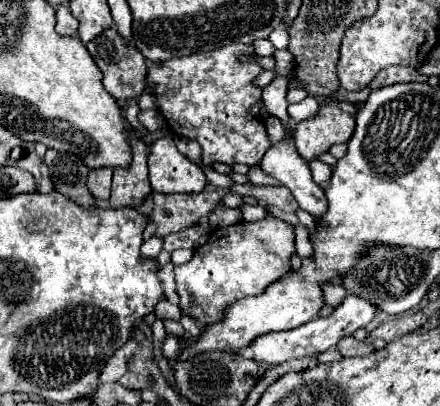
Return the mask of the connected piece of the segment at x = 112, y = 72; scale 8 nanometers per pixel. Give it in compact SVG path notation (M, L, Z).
M108 28L104 30L98 38L88 42L88 52L94 58L94 62L98 64L98 68L104 74L104 88L116 98L116 100L128 100L128 98L138 98L144 92L146 86L146 60L144 56L140 56L140 52L136 48L132 48L116 28Z

